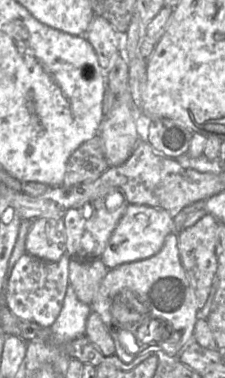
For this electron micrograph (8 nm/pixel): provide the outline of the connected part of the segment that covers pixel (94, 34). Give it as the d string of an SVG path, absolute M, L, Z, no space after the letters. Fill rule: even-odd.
M93 17L85 38L94 48L98 62L103 69L110 65L111 58L122 50L124 33L117 32L103 17Z

